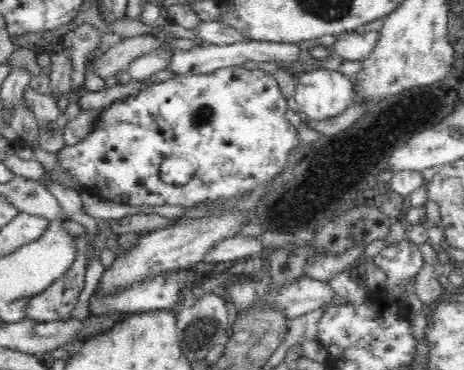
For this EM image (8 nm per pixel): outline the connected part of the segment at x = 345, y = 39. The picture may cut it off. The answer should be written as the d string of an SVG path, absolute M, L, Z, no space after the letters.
M346 32L337 36L338 40L330 49L332 54L336 54L346 60L364 60L370 56L376 48L379 40L379 34L376 32L366 32L366 34L358 34L358 32Z

